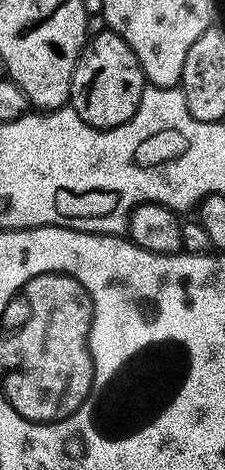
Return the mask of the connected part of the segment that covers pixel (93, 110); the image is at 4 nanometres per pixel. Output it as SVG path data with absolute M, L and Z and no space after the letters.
M106 29L100 35L92 34L79 55L73 69L69 105L90 127L107 131L117 125L125 125L137 113L143 96L145 80L143 70L129 45L117 33Z

